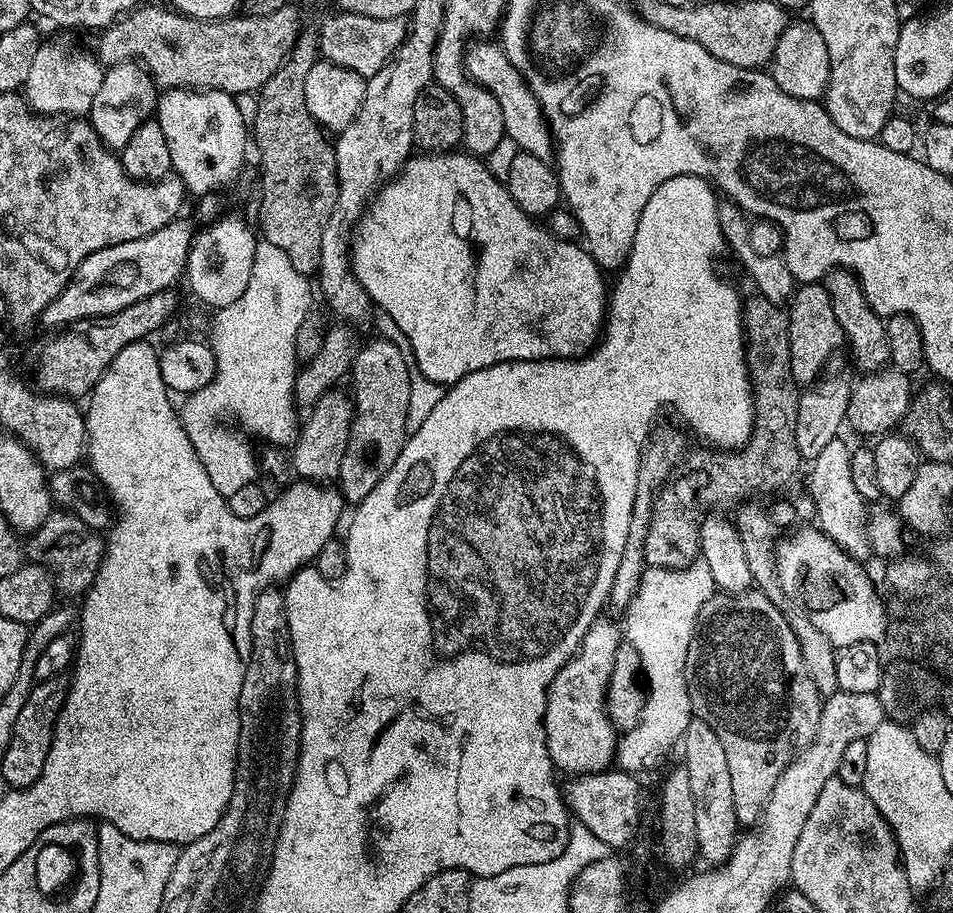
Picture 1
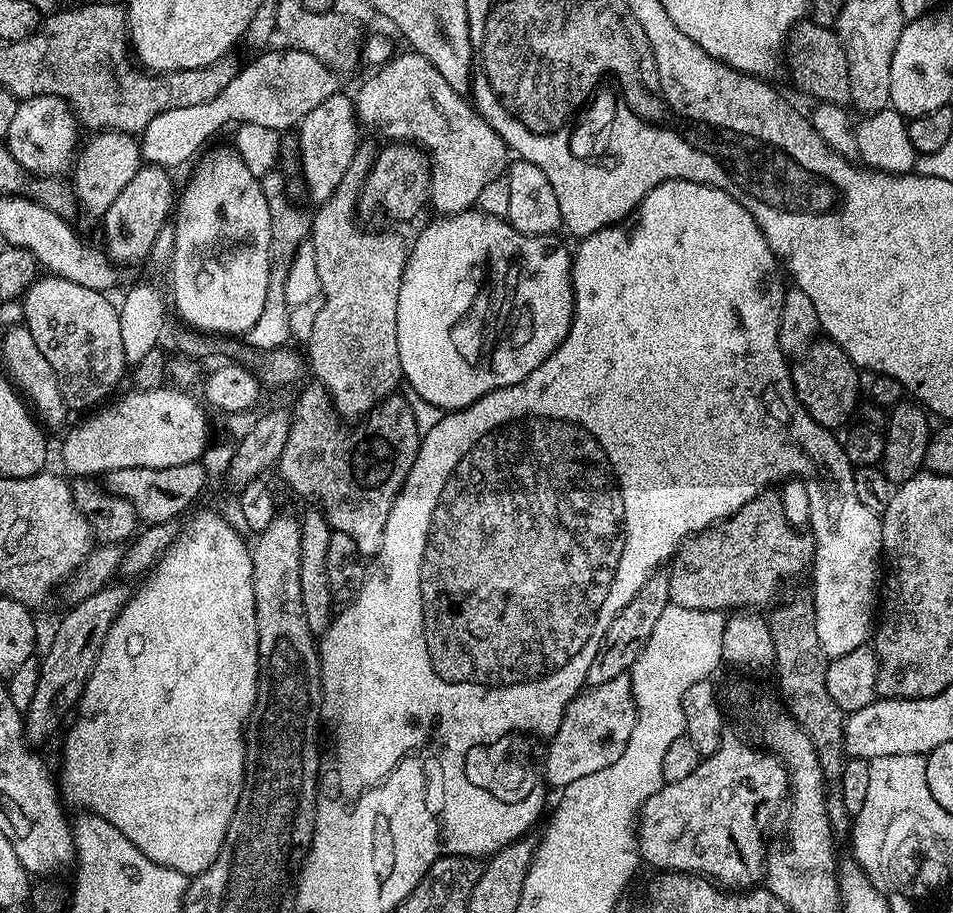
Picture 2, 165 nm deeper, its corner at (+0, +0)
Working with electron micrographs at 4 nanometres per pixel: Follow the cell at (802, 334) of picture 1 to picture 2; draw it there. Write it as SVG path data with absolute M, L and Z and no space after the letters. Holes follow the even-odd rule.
M818 338L808 347L806 354L791 365L792 385L800 404L823 428L839 429L839 424L848 420L848 415L857 408L862 400L861 373L856 363L851 360L833 340Z

